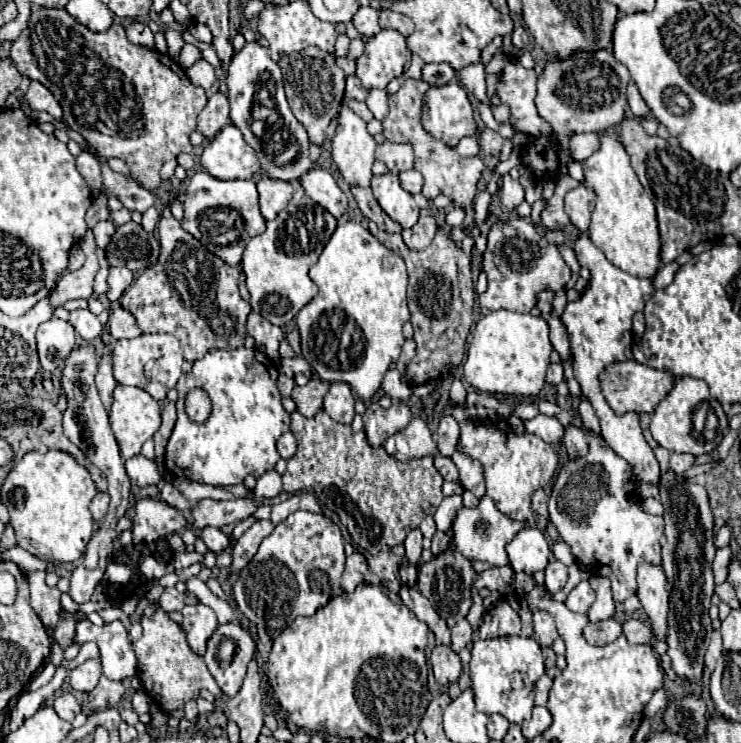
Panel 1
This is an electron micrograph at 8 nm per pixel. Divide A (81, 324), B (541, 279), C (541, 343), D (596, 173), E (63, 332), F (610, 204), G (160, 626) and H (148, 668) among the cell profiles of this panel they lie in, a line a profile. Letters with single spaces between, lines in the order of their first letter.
A
B
C
D F
E
G H

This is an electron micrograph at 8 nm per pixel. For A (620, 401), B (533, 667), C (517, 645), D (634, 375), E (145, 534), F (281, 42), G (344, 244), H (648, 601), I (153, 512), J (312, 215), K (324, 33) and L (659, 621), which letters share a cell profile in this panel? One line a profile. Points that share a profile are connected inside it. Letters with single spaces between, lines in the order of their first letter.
A D
B C
E I
F K
G
H L
J

